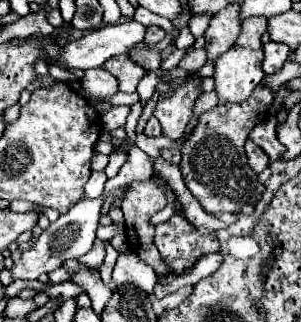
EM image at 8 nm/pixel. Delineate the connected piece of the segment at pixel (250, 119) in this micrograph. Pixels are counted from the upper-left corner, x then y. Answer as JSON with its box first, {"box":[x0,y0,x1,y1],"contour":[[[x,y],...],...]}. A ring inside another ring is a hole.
{"box":[180,84,274,214],"contour":[[[262,84],[252,92],[246,104],[218,104],[214,110],[200,116],[198,126],[182,144],[180,170],[188,190],[202,204],[208,214],[242,212],[244,204],[256,206],[264,194],[264,184],[258,182],[258,174],[248,166],[244,144],[256,124],[264,120],[274,96]]]}

